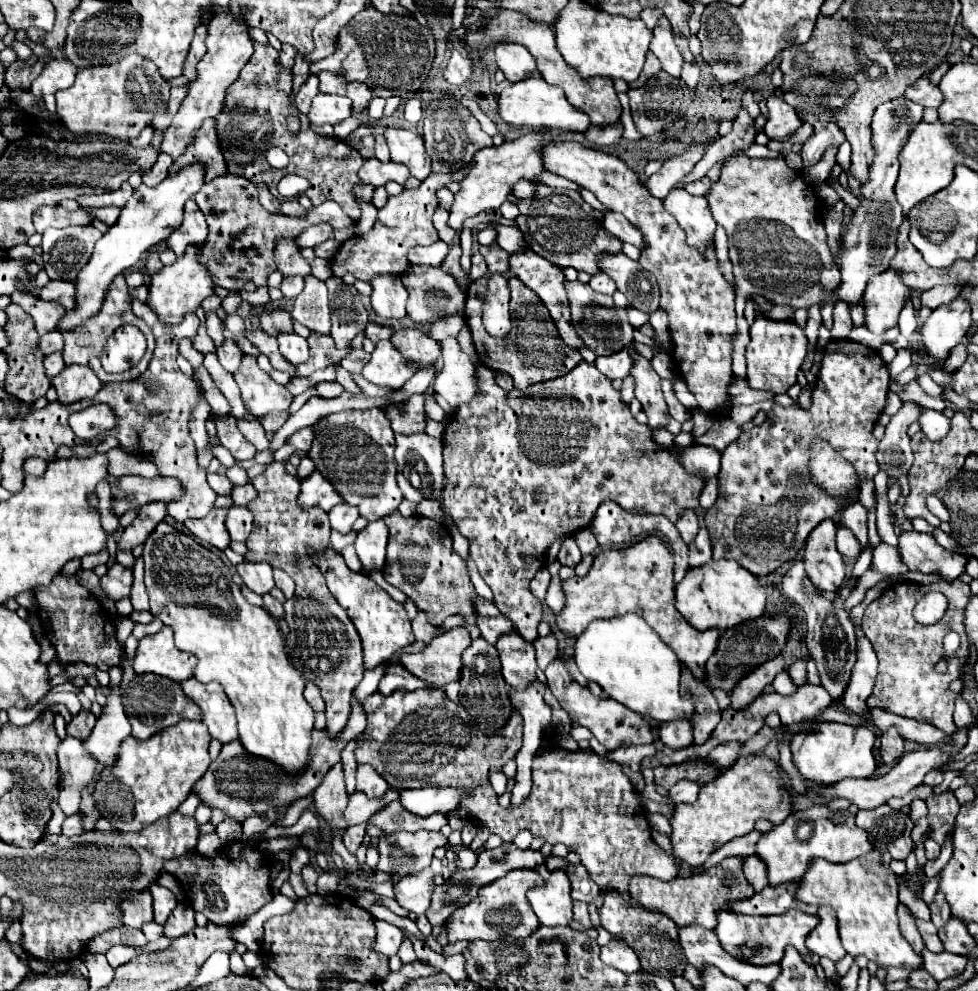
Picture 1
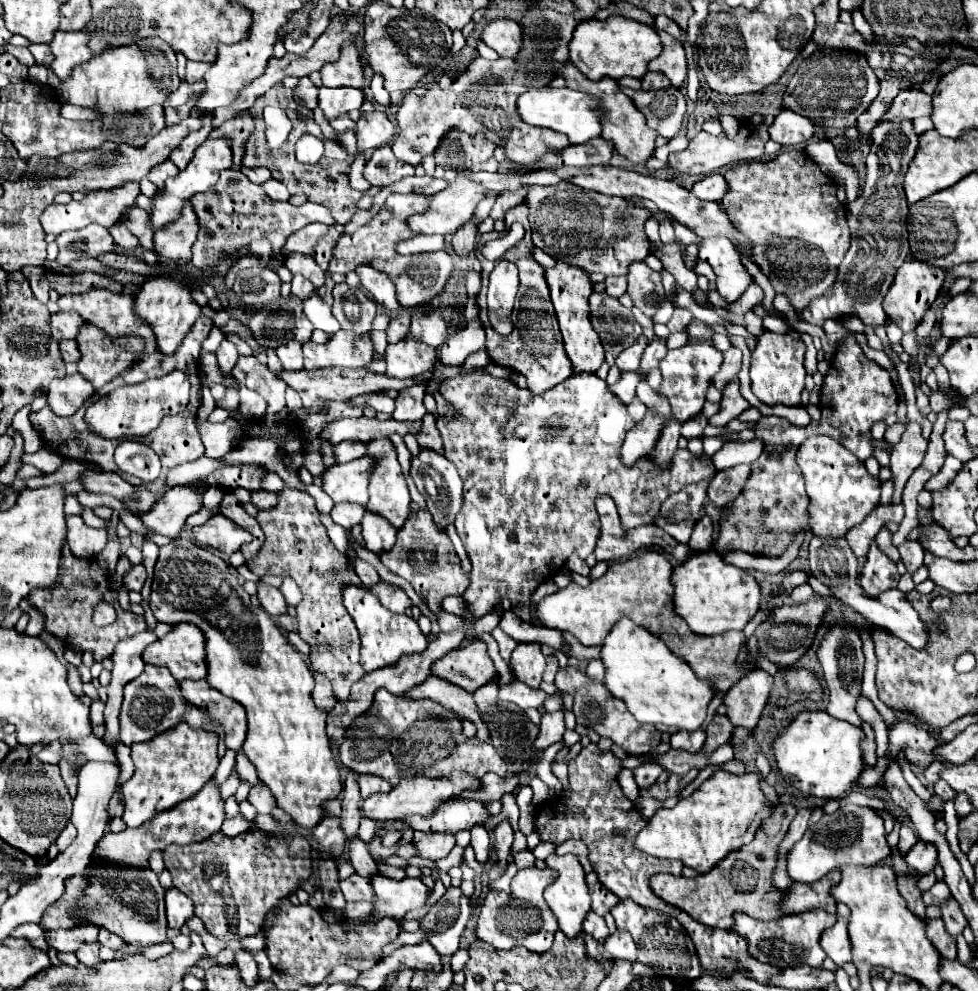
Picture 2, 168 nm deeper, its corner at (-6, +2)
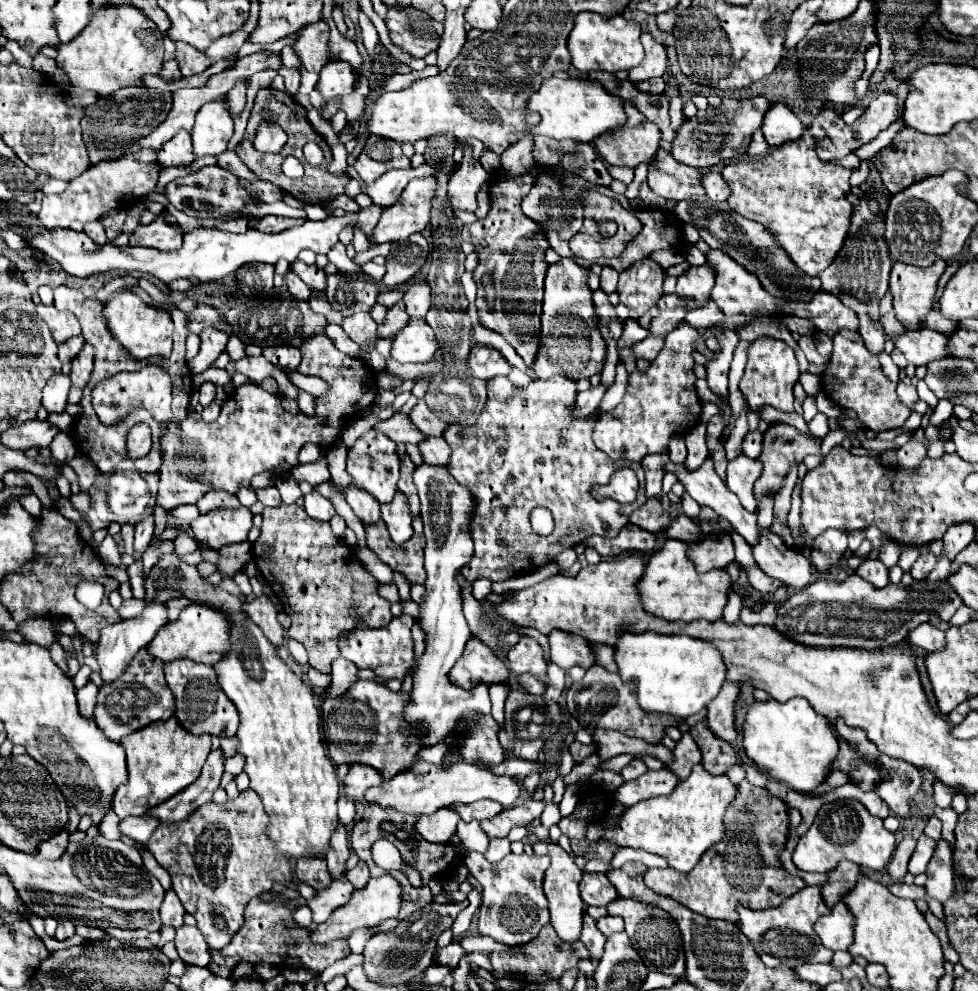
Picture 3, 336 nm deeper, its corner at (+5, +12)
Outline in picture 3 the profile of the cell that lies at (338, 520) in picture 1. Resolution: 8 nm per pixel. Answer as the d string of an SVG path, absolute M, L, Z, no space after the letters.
M310 492L310 494L306 494L306 498L304 498L304 510L306 510L306 514L310 516L310 518L314 518L314 520L322 520L322 522L326 522L326 520L330 520L334 514L336 514L336 510L334 510L334 506L330 504L330 500L326 500L322 494L318 494L318 492Z

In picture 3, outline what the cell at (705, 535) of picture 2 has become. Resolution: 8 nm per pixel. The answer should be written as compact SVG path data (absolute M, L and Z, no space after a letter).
M684 490L684 494L682 494L682 510L688 514L688 516L696 516L698 512L700 512L700 506L698 506L698 502Z

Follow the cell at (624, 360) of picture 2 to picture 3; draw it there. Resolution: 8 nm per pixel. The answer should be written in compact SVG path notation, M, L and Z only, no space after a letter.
M628 320L624 324L624 334L622 334L622 340L618 342L618 348L626 348L626 346L632 346L636 342L642 342L648 336L650 336L650 332L644 330L636 320Z

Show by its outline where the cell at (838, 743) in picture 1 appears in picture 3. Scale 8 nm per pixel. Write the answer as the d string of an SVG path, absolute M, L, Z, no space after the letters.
M792 698L788 702L754 702L742 724L742 746L758 770L770 774L778 782L786 782L798 792L812 792L826 780L830 772L828 766L836 758L840 744L824 716L818 716L806 700Z

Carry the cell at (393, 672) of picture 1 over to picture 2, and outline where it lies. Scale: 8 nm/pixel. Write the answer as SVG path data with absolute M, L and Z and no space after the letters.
M429 676L425 678L423 684L417 684L413 686L411 690L405 692L405 696L413 698L413 700L421 700L421 698L429 698L429 700L435 700L439 702L441 706L445 706L447 710L453 710L461 720L463 718L469 718L477 724L477 738L479 740L489 740L489 734L487 734L487 728L481 720L481 714L475 706L475 700L469 692L461 690L459 686L453 686L437 676Z

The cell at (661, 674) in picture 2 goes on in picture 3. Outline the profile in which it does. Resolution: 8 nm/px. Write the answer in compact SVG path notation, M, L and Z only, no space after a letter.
M642 632L642 634L620 634L618 636L618 644L614 646L616 650L616 664L618 664L618 672L622 676L624 682L632 682L636 684L638 692L638 702L644 710L650 712L664 712L664 714L672 714L672 716L680 716L685 721L686 716L700 712L718 692L722 682L726 680L726 666L722 660L722 654L704 640L696 640L684 632L676 632L676 634L656 634L656 632Z

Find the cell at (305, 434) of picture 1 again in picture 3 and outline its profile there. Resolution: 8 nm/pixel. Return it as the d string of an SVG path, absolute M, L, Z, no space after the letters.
M420 400L414 410L410 412L412 422L426 434L426 436L442 436L442 432L446 432L446 422L442 418L438 418L424 400Z

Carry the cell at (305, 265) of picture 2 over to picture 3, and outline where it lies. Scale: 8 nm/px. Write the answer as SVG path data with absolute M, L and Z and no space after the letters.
M296 260L292 264L292 270L312 288L312 290L326 290L326 274L322 268L318 266L308 266L300 260Z

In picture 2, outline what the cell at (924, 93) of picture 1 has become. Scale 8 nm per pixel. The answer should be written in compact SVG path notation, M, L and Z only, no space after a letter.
M905 88L897 94L897 98L893 100L893 106L883 116L883 120L895 120L895 118L915 120L919 116L931 116L931 112L933 112L931 94L919 88Z

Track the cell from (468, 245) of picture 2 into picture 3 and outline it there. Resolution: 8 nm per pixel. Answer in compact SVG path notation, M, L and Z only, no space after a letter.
M458 142L464 148L464 157L457 170L448 181L447 196L452 208L466 208L468 212L476 210L476 194L482 184L488 180L488 172L482 168L478 158L472 156L470 146Z

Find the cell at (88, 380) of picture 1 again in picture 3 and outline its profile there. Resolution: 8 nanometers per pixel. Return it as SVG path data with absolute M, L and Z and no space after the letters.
M54 374L42 390L42 406L48 412L58 412L58 414L66 412L68 390L70 390L70 378L64 374Z

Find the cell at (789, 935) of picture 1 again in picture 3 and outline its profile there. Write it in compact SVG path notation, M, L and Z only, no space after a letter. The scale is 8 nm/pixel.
M806 886L804 890L796 892L788 900L784 900L778 908L768 908L762 912L748 910L738 906L740 914L740 928L754 944L758 956L766 966L784 966L784 968L798 968L810 962L830 962L832 950L824 948L814 932L814 922L830 912L826 902L822 900L822 886Z

